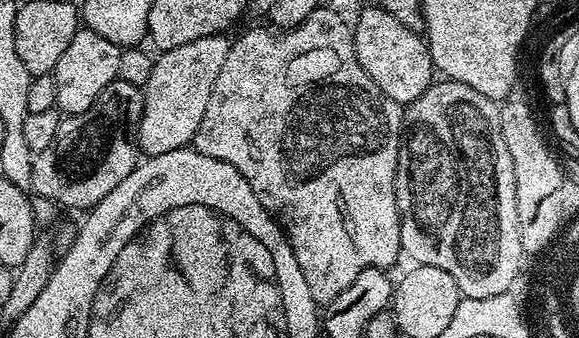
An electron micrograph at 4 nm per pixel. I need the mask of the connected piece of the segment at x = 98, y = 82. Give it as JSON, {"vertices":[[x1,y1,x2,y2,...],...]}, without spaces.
{"vertices":[[80,29,76,37,68,44,68,49,56,61,52,72,56,81,56,97,54,102,57,110,61,111,63,116,79,115,84,113,104,93,104,89,114,79,118,78,120,69,120,56,123,48,117,47,108,37,100,37,100,33]]}

